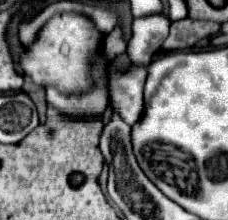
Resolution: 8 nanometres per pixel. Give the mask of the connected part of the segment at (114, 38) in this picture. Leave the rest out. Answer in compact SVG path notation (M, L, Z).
M115 27L103 41L103 53L109 61L113 61L117 55L123 55L125 53L125 41L123 41L123 35L121 35L121 29Z

